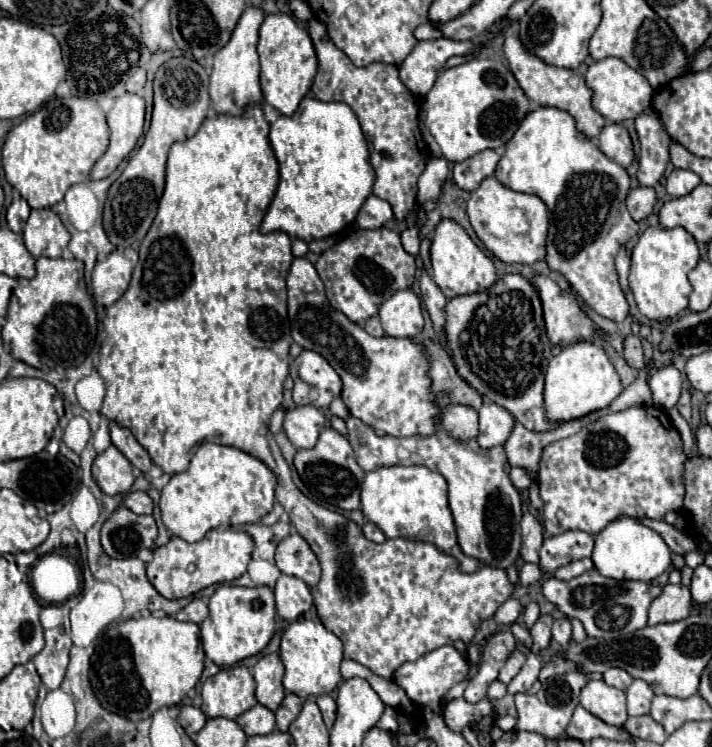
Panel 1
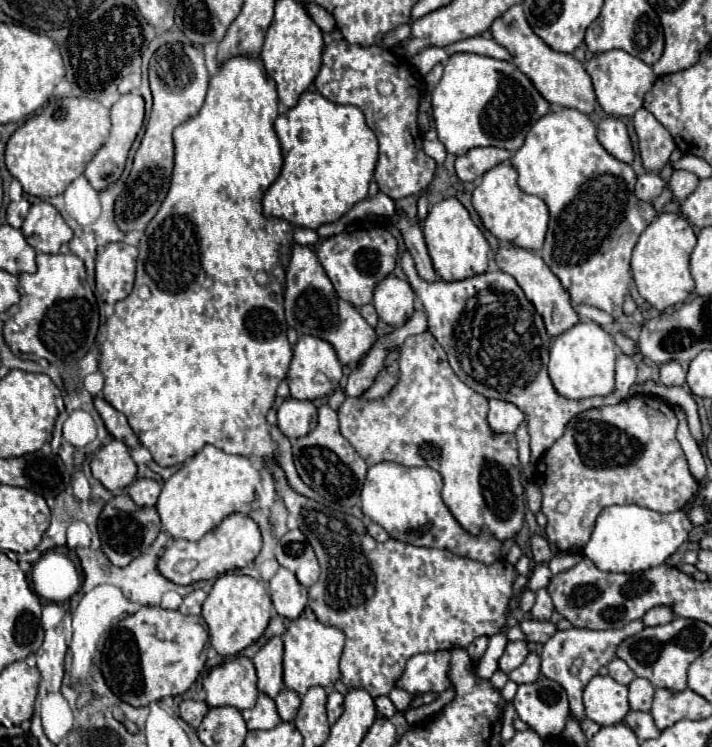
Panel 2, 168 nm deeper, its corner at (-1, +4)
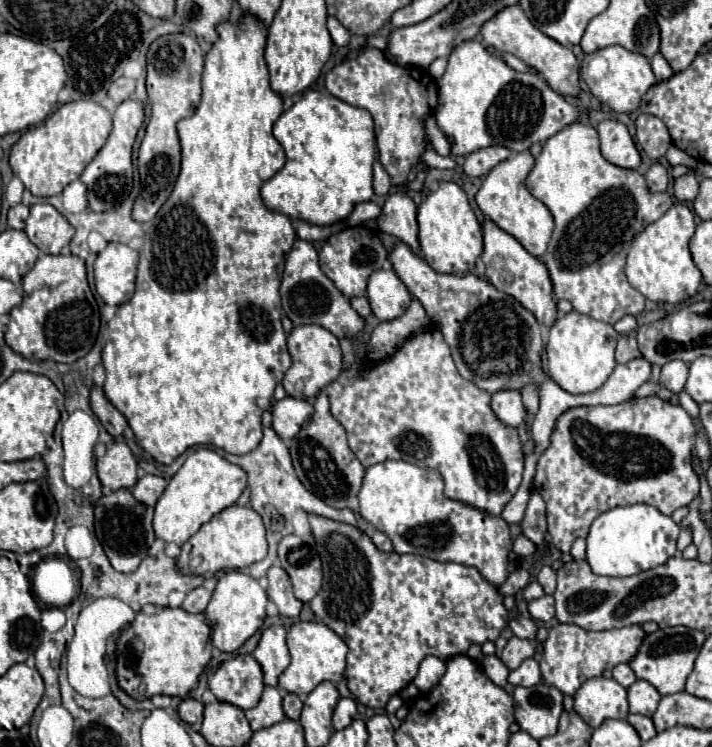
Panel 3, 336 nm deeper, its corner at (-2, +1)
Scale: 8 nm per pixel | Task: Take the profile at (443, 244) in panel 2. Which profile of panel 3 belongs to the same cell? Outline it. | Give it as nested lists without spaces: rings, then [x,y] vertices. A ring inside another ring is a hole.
[[[440,183],[434,193],[428,193],[418,207],[418,239],[420,249],[438,273],[466,273],[482,255],[482,227],[466,199],[466,193],[456,183]]]

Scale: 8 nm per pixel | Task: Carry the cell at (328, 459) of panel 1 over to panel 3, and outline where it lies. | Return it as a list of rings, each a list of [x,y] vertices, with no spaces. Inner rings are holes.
[[[326,391],[318,393],[314,409],[316,411],[312,415],[312,421],[300,429],[300,433],[292,439],[292,445],[290,445],[294,471],[296,471],[296,477],[300,479],[300,483],[310,493],[320,497],[330,507],[344,509],[350,505],[352,499],[358,497],[366,469],[356,459],[356,455],[350,451],[350,447],[346,443],[344,427],[332,417]]]

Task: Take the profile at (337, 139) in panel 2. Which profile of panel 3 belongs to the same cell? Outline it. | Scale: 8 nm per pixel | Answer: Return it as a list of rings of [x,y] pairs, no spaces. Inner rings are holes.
[[[308,89],[274,123],[274,137],[286,151],[286,165],[262,185],[262,201],[270,211],[312,225],[334,225],[344,221],[354,205],[372,199],[376,143],[374,121],[366,109]]]

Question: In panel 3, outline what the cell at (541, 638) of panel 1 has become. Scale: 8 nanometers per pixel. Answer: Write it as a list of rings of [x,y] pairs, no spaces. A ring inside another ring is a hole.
[[[544,595],[540,599],[530,601],[528,611],[530,611],[532,619],[536,619],[536,621],[550,621],[554,617],[554,597]]]

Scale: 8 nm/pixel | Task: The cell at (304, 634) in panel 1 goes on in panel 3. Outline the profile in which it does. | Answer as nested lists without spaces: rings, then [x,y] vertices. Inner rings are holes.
[[[298,621],[290,627],[290,631],[286,635],[286,643],[288,643],[292,659],[290,659],[290,665],[286,667],[286,671],[280,675],[280,683],[278,683],[280,689],[304,697],[314,687],[318,687],[318,683],[324,683],[324,681],[338,683],[342,679],[344,669],[346,669],[348,647],[346,647],[344,639],[338,637],[326,625],[320,625],[314,621]]]

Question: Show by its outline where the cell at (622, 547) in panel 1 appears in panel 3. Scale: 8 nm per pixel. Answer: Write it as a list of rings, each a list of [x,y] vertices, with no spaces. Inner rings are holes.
[[[626,505],[614,507],[594,519],[586,537],[586,561],[596,575],[608,577],[630,577],[640,571],[666,563],[676,553],[676,539],[680,525],[672,517],[662,515],[652,505]]]

